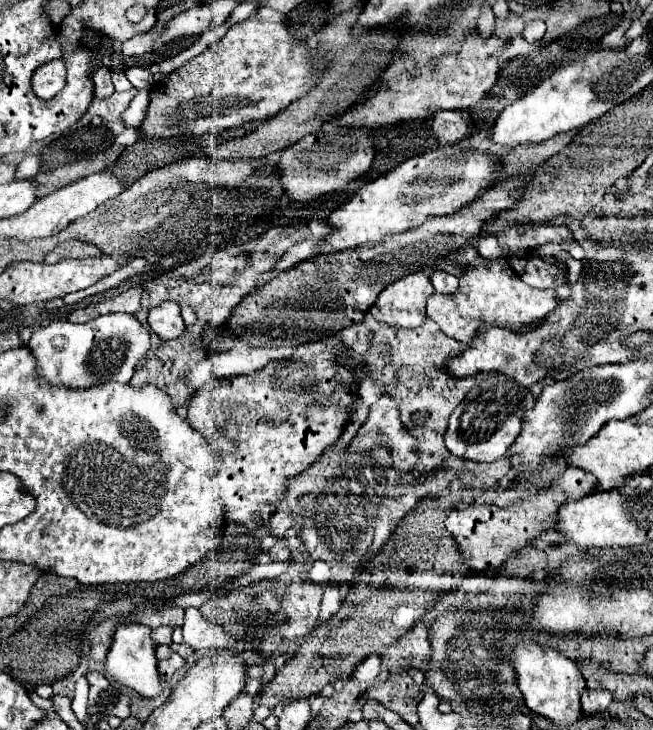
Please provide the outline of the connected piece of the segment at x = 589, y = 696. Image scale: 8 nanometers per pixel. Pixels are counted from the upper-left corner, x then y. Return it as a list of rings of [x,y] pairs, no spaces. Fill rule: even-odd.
[[[584,688],[584,692],[582,692],[582,710],[584,710],[584,714],[604,712],[610,702],[612,702],[612,694],[604,688],[598,688],[598,690]]]

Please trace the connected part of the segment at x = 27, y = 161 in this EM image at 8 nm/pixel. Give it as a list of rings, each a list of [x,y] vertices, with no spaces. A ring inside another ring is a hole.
[[[28,154],[24,156],[24,160],[18,164],[18,170],[16,170],[16,178],[22,180],[22,178],[32,178],[36,176],[40,170],[40,156],[36,154]]]

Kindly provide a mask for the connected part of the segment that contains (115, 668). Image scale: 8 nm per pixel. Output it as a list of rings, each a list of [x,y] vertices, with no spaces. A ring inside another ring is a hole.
[[[142,624],[120,626],[114,634],[110,654],[104,662],[104,674],[108,674],[108,678],[112,678],[132,690],[138,690],[138,694],[144,698],[156,698],[162,692],[158,660],[156,660],[156,644],[150,634],[152,634],[152,628],[142,626]]]

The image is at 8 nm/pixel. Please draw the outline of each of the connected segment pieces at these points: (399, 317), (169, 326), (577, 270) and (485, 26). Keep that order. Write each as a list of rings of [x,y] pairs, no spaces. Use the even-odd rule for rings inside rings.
[[[424,270],[412,272],[412,274],[396,280],[394,284],[386,286],[386,290],[380,292],[376,304],[370,308],[370,314],[380,322],[400,324],[402,328],[416,328],[416,326],[424,324],[424,320],[426,320],[426,298],[432,292],[434,292],[434,286],[430,284],[428,274]]]
[[[162,302],[160,306],[150,308],[148,324],[162,340],[178,338],[184,332],[184,320],[176,302]]]
[[[562,251],[558,257],[565,260],[568,266],[568,279],[571,284],[577,281],[583,269],[583,263],[579,260],[573,259],[567,252]]]
[[[484,4],[482,8],[484,10],[480,12],[480,18],[478,18],[478,32],[486,38],[494,30],[494,12],[492,12],[492,6],[490,4]]]

